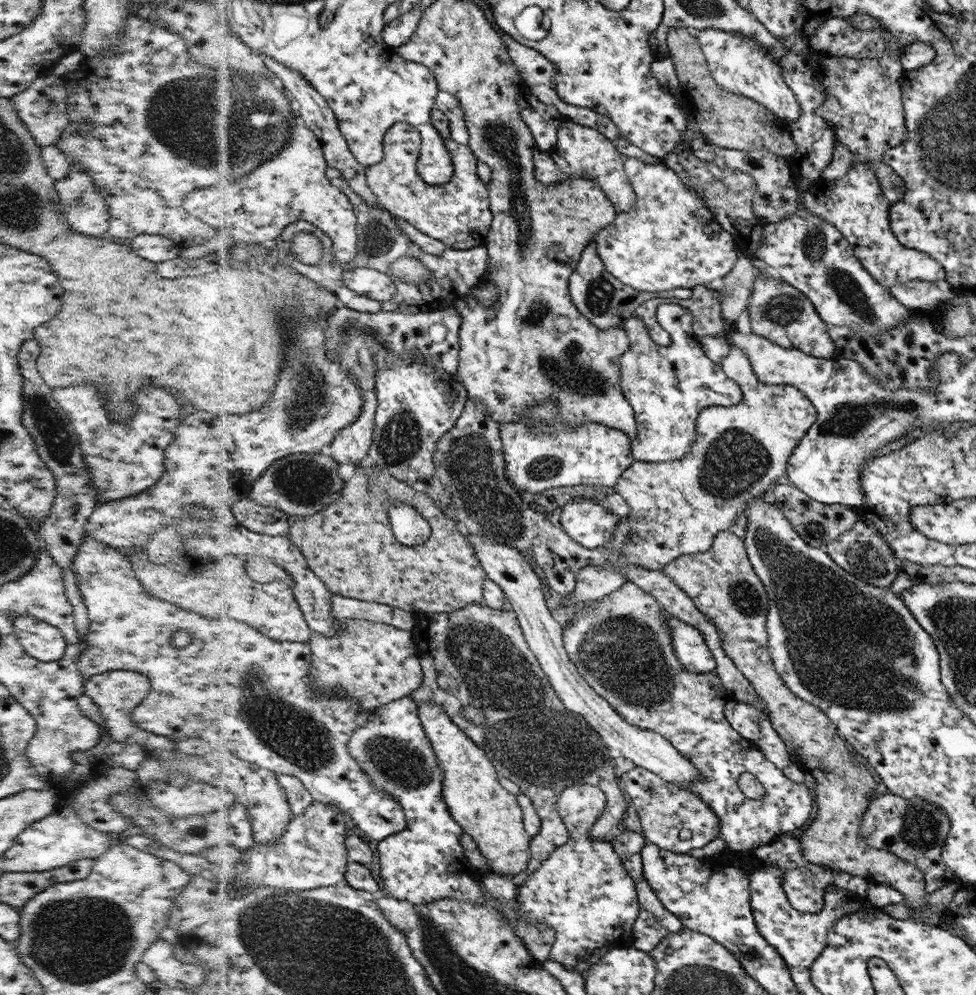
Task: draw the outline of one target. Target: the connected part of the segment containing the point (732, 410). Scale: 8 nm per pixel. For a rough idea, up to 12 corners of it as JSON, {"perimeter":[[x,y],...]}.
{"perimeter":[[742,349],[740,404],[704,409],[684,458],[635,460],[605,546],[652,570],[705,553],[817,421]]}

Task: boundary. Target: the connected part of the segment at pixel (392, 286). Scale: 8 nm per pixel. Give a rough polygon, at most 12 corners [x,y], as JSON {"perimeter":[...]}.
{"perimeter":[[352,270],[352,290],[384,303],[398,292],[396,282],[378,271]]}

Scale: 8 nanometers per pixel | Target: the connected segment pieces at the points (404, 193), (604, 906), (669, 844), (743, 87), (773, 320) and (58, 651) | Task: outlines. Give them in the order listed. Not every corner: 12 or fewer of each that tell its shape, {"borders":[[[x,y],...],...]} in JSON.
{"borders":[[[446,112],[434,123],[452,182],[416,170],[423,138],[403,121],[384,136],[368,186],[389,213],[460,251],[488,242],[490,185]],[[596,786],[563,790],[572,840],[518,886],[549,959],[587,972],[641,914]],[[634,766],[621,775],[645,839],[688,853],[721,832],[689,790]],[[694,30],[713,78],[785,123],[802,116],[783,66],[752,37]],[[754,281],[754,334],[816,358],[836,343],[804,293]],[[30,615],[10,620],[28,655],[62,659],[61,630]]]}

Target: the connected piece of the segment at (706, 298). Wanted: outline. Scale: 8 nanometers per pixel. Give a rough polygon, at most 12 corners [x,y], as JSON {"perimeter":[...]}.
{"perimeter":[[706,284],[677,299],[699,337],[724,333],[722,296]]}

